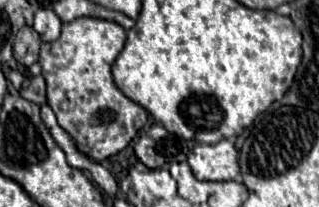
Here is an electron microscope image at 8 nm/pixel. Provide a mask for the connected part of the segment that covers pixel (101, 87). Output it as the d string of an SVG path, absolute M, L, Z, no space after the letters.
M77 18L73 22L63 24L61 36L55 42L43 42L39 52L39 64L43 68L43 78L47 80L47 104L53 108L57 122L65 128L77 142L79 150L85 152L95 162L103 162L105 158L121 152L127 144L139 134L139 130L147 124L147 112L129 100L113 82L111 66L125 44L125 30L109 20L101 18Z

